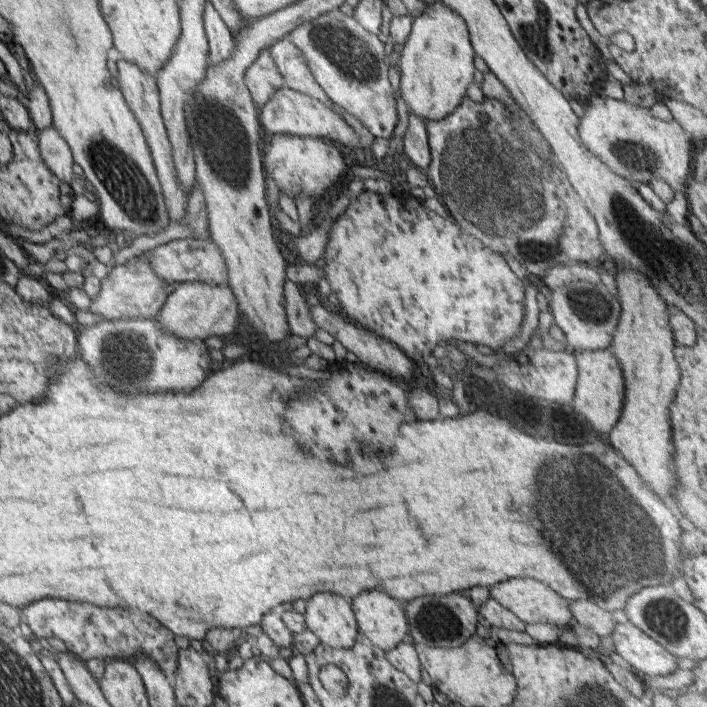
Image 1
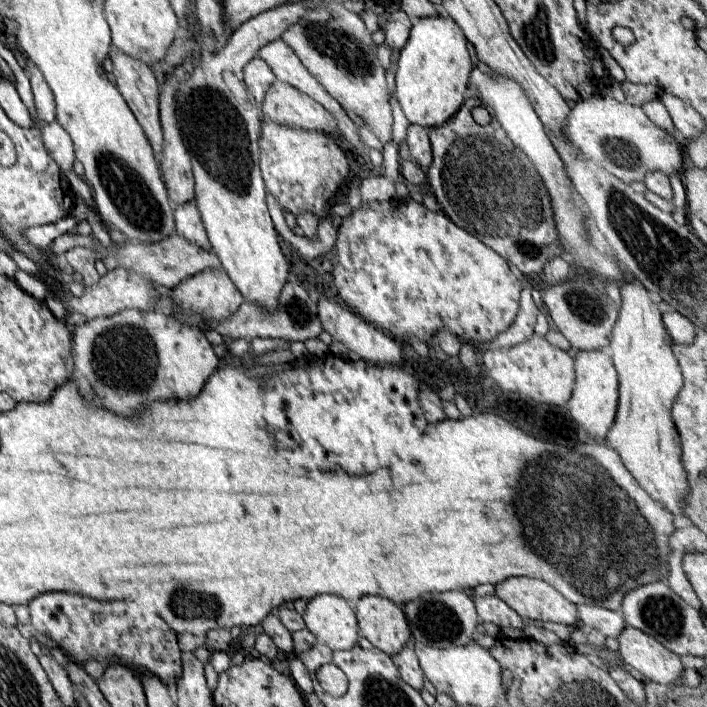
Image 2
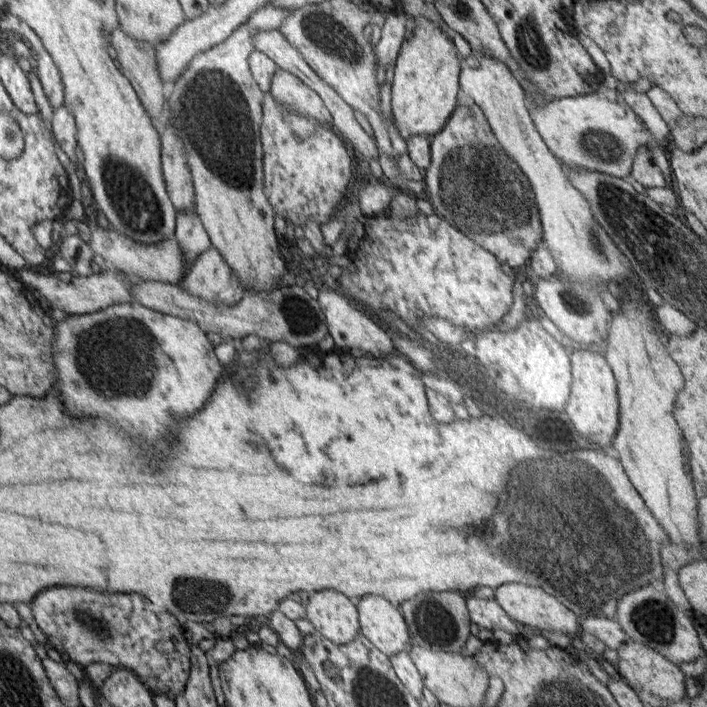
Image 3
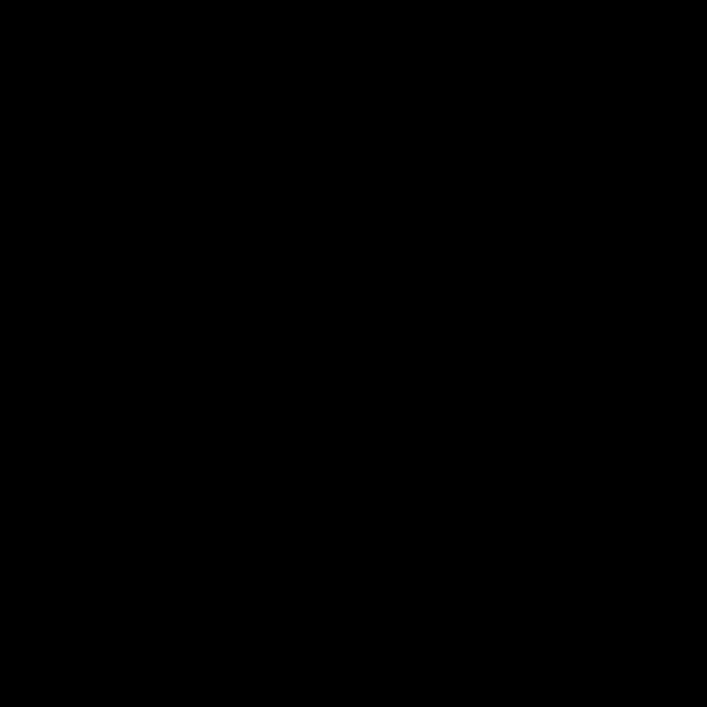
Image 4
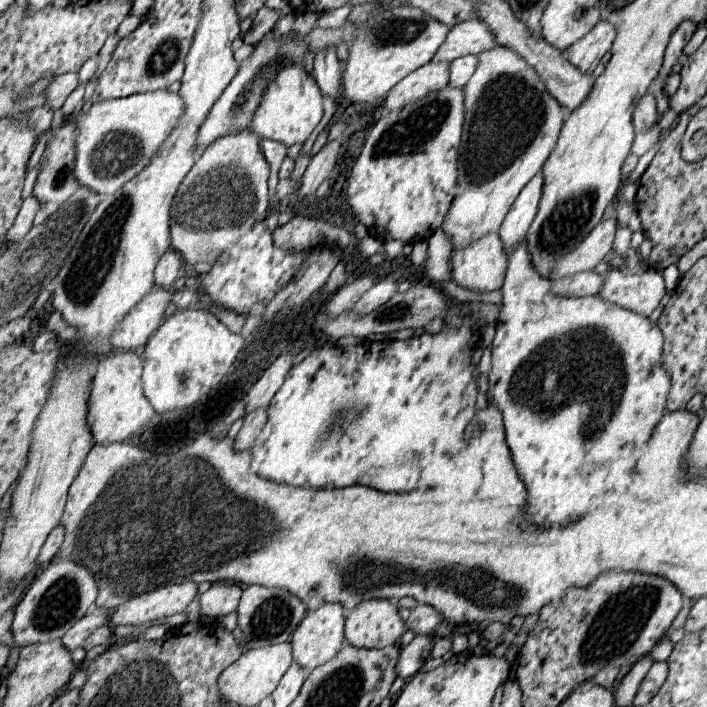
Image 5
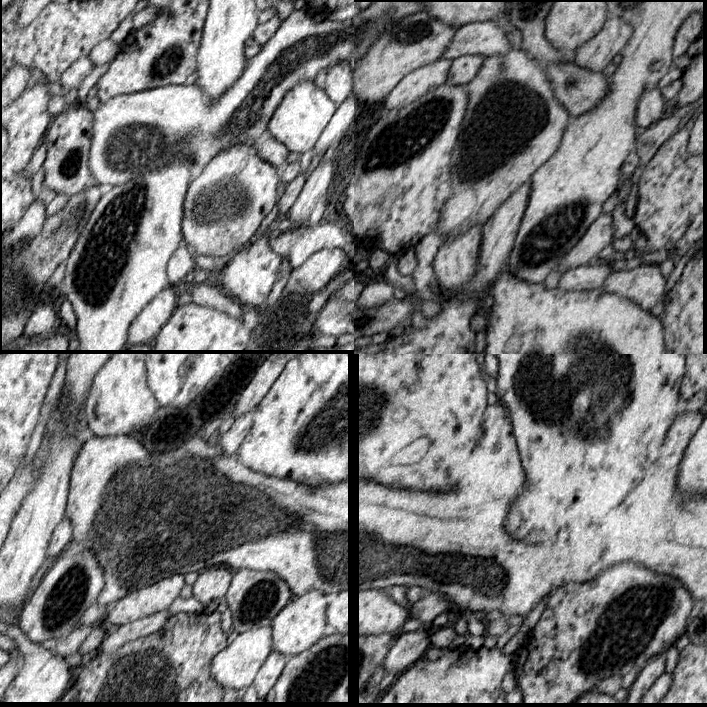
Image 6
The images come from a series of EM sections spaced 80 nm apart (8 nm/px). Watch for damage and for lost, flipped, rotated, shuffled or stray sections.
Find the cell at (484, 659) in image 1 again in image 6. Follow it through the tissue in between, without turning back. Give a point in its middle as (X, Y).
(236, 666)

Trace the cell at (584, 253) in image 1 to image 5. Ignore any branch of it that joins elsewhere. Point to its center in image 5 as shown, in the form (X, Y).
(225, 193)

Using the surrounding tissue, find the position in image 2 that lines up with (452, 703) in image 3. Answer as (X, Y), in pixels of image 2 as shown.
(457, 698)

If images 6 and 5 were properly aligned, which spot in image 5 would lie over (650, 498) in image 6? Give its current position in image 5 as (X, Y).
(641, 498)

